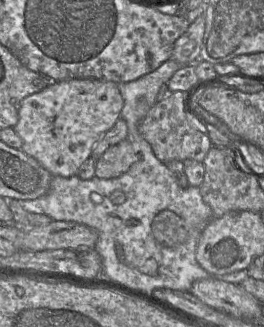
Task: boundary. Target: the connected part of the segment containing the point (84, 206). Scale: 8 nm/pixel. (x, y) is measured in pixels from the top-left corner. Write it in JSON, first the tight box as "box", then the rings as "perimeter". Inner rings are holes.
{"box":[19,59,217,297],"perimeter":[[[169,59],[151,73],[134,81],[118,84],[119,91],[124,99],[121,117],[127,123],[127,139],[131,141],[134,149],[139,153],[139,160],[127,172],[112,179],[101,179],[94,176],[92,179],[83,180],[77,174],[70,177],[54,176],[47,194],[33,200],[19,200],[19,204],[29,213],[45,214],[50,216],[54,221],[76,222],[95,229],[99,234],[99,238],[94,250],[101,257],[102,274],[105,275],[105,279],[109,282],[121,283],[153,297],[155,296],[152,292],[155,289],[168,288],[189,291],[195,281],[212,277],[197,262],[196,250],[202,232],[217,217],[214,217],[211,207],[204,202],[200,188],[193,186],[187,188],[181,187],[165,163],[155,156],[151,145],[139,132],[139,126],[142,121],[151,108],[158,102],[157,96],[161,87],[166,85],[173,74],[181,67],[184,66],[181,66],[174,59]],[[117,190],[123,191],[126,194],[126,200],[121,205],[115,205],[110,199],[111,194]],[[161,209],[173,211],[185,221],[188,238],[182,245],[176,248],[162,246],[152,234],[151,223],[154,217],[160,213]],[[148,259],[154,259],[157,262],[157,275],[148,275],[141,272],[142,266]]]}

